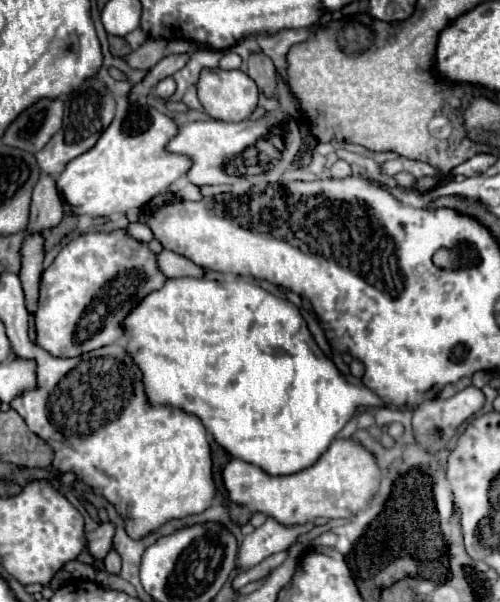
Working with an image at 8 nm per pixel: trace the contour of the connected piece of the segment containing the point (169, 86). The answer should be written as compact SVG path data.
M164 78L162 82L158 82L158 86L154 88L154 94L168 100L172 94L176 92L176 82L172 78Z

